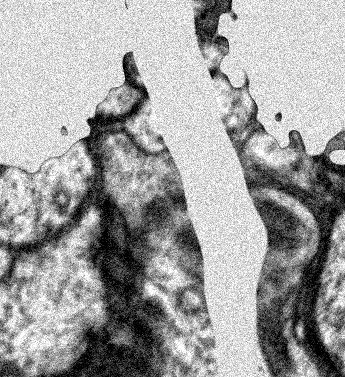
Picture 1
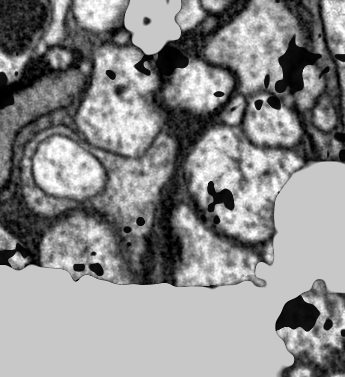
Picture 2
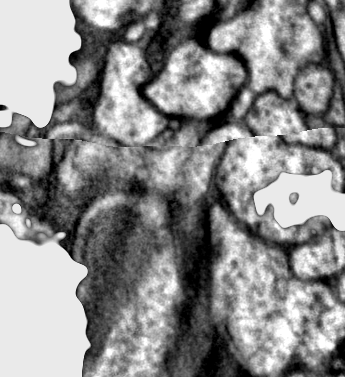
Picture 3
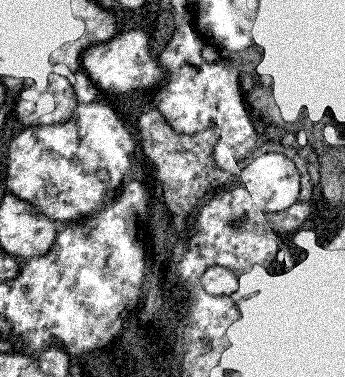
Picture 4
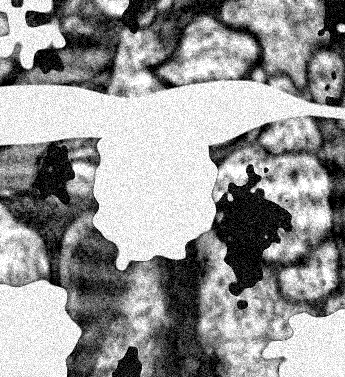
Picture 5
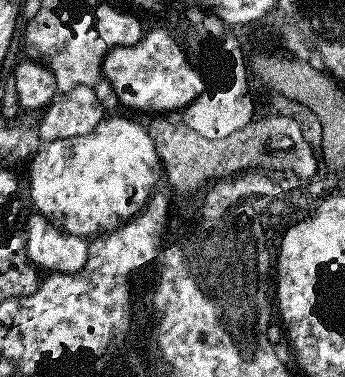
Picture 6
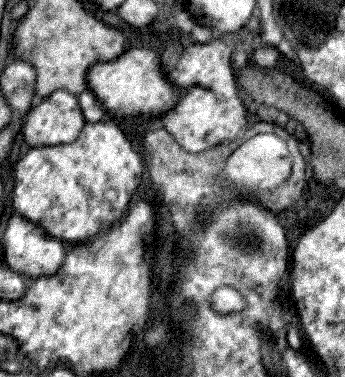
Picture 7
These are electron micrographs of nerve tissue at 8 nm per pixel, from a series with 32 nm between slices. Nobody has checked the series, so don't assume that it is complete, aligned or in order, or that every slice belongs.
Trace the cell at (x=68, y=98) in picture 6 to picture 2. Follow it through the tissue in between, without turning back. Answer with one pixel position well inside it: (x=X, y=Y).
(x=270, y=123)

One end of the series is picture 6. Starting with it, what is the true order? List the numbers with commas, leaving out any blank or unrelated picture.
6, 3, 5, 1, 7, 4, 2

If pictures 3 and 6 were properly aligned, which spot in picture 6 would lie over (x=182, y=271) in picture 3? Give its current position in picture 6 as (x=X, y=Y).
(x=157, y=278)

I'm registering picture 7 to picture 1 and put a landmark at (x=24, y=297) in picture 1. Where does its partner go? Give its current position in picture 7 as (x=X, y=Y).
(x=77, y=292)

